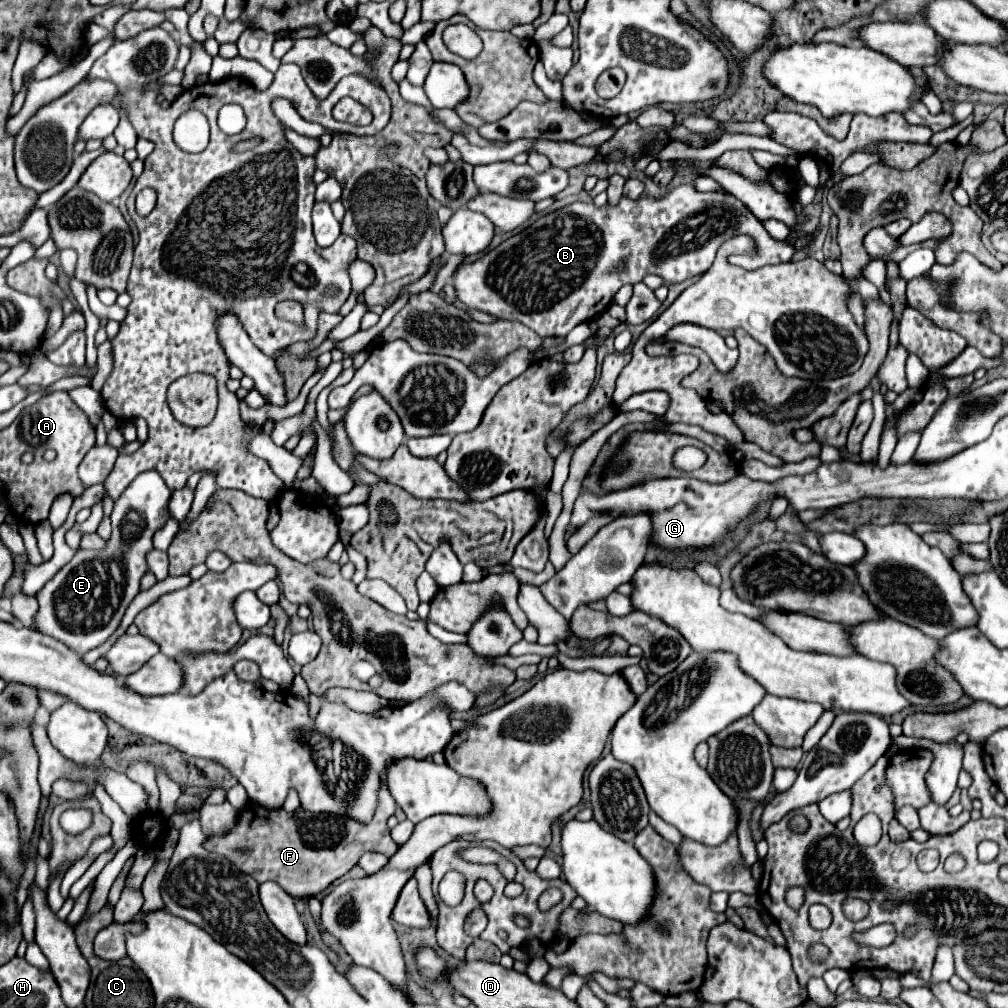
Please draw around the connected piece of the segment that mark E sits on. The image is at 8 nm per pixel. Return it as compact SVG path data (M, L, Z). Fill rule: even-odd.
M156 470L142 472L134 479L134 482L122 492L122 496L116 500L114 510L112 510L112 536L106 540L106 546L102 550L78 550L76 556L56 572L52 580L44 584L44 588L36 594L38 598L38 612L34 616L34 630L52 636L66 644L72 652L76 654L86 654L100 644L104 644L120 626L122 616L132 602L132 598L140 592L140 578L148 572L146 564L146 554L154 550L152 546L152 536L156 530L160 530L168 522L168 500L170 500L170 490L164 484L162 476Z

